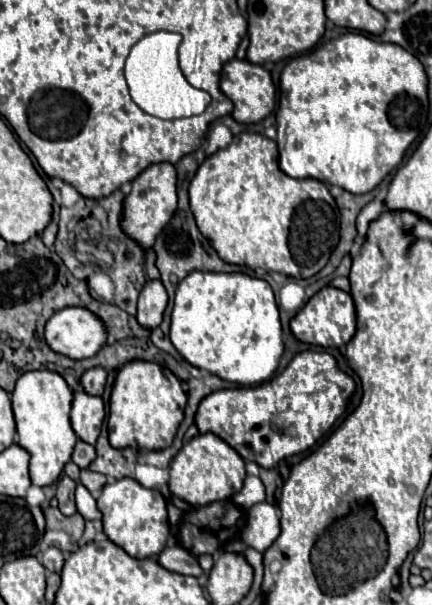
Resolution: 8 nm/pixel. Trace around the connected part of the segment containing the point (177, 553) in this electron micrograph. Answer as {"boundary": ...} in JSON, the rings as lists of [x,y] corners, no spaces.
{"boundary":[[[170,544],[162,550],[162,554],[158,556],[158,562],[172,570],[172,572],[178,572],[178,574],[184,574],[184,576],[202,576],[204,570],[200,568],[196,556],[192,552],[188,552],[186,548],[182,548],[180,544]]]}

